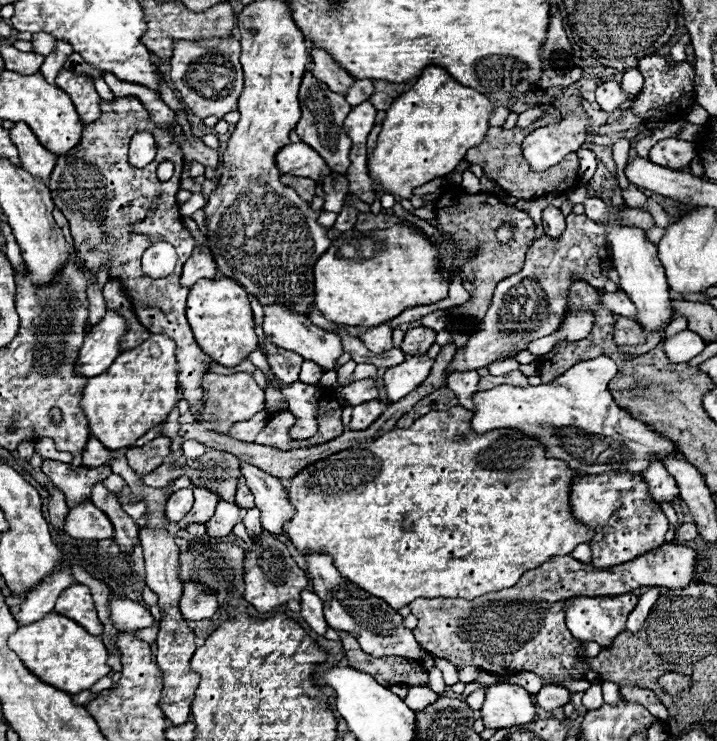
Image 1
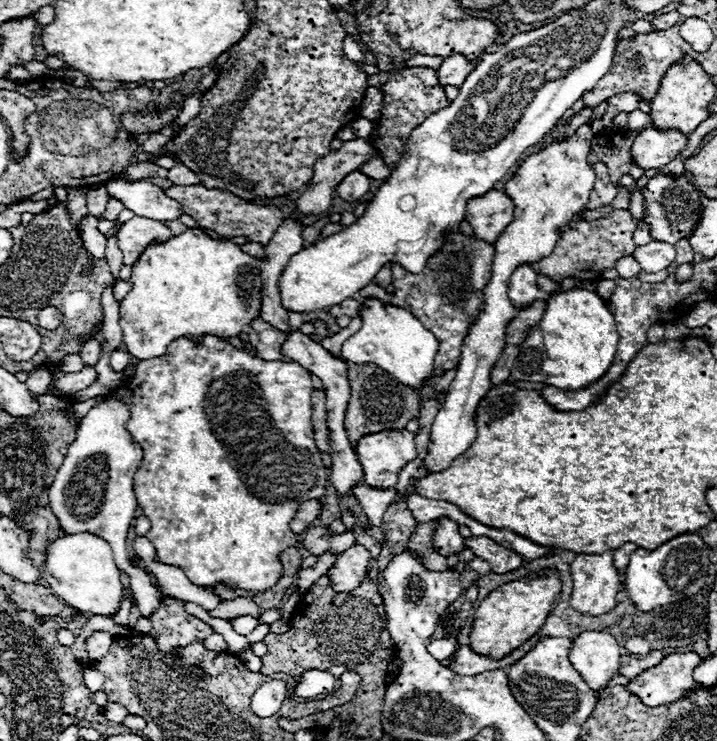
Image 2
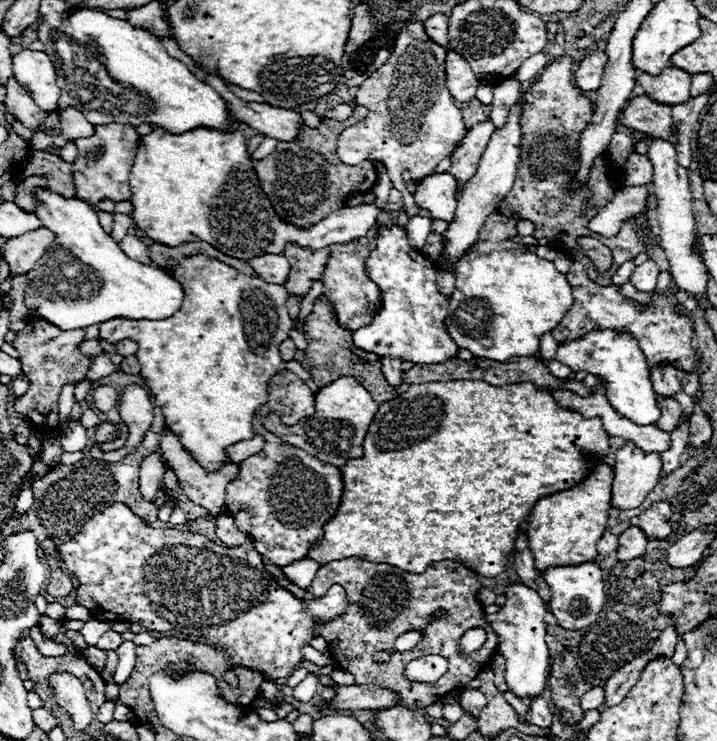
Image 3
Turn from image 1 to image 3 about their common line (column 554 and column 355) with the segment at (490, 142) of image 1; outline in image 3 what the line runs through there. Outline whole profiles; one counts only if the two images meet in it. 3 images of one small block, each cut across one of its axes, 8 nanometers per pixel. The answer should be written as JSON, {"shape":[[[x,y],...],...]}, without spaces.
{"shape":[[[356,106],[354,114],[344,120],[324,120],[316,130],[302,128],[302,134],[294,142],[278,142],[276,150],[256,162],[258,180],[264,194],[270,198],[278,216],[286,222],[298,226],[312,226],[324,216],[340,210],[346,202],[346,196],[352,192],[368,192],[374,186],[376,170],[374,162],[364,162],[356,166],[342,164],[336,154],[336,142],[344,128],[364,120],[366,110]]]}

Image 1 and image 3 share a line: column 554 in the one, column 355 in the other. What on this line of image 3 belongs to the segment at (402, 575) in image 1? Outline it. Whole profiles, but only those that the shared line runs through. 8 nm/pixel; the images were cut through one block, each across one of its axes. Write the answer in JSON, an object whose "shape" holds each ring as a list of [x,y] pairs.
{"shape":[[[450,380],[450,382],[426,382],[426,384],[410,386],[410,390],[404,392],[402,396],[380,404],[368,428],[368,436],[364,440],[364,452],[366,452],[364,458],[348,460],[348,464],[342,468],[342,476],[344,476],[342,504],[336,516],[330,520],[330,524],[324,526],[322,544],[308,552],[310,560],[316,560],[318,564],[328,564],[332,560],[358,556],[362,560],[370,560],[376,564],[392,564],[392,566],[404,564],[404,570],[412,574],[422,574],[426,566],[430,566],[432,562],[458,560],[460,564],[474,570],[476,574],[494,578],[506,570],[506,564],[514,552],[514,542],[516,542],[520,524],[528,518],[530,508],[548,494],[568,490],[580,484],[592,472],[592,464],[588,456],[604,458],[610,452],[610,438],[600,418],[584,418],[574,410],[566,410],[558,406],[550,390],[538,388],[536,384],[520,382],[520,384],[508,384],[508,386],[490,386],[480,380]]]}

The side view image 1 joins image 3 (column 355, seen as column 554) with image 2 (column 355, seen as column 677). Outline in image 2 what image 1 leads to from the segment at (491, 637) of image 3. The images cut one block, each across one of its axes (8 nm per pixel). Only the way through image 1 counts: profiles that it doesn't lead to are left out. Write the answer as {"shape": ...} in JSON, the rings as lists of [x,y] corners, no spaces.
{"shape":[[[356,544],[348,548],[348,552],[342,552],[328,572],[332,588],[336,592],[352,592],[366,578],[368,564],[370,564],[370,552],[364,546]]]}

